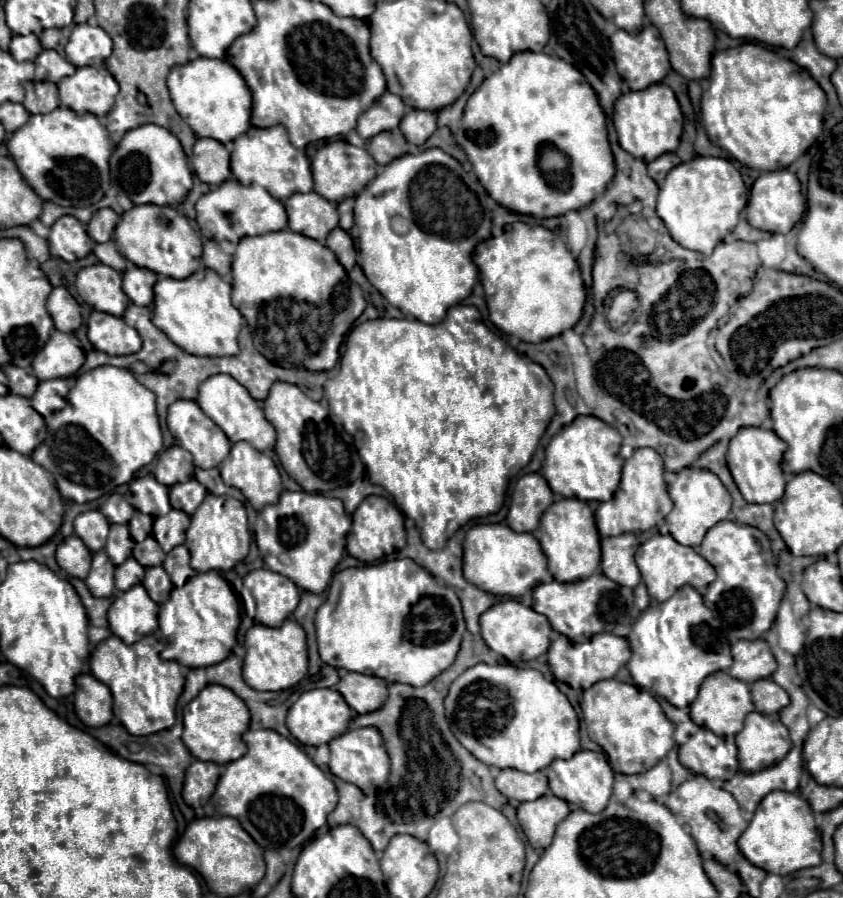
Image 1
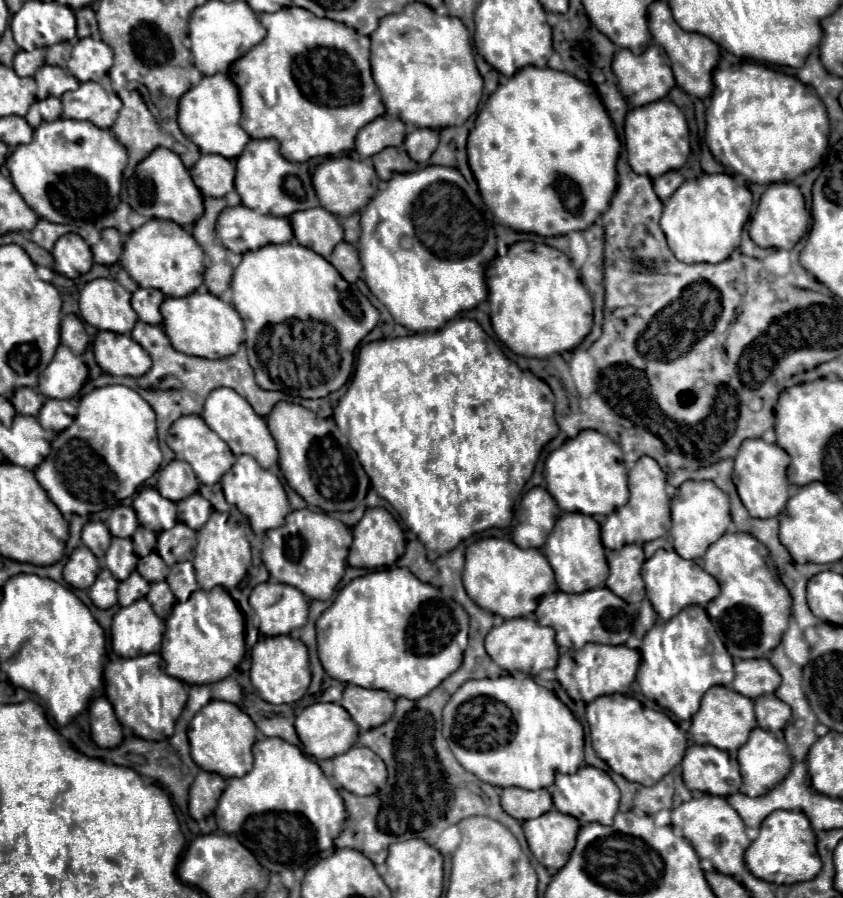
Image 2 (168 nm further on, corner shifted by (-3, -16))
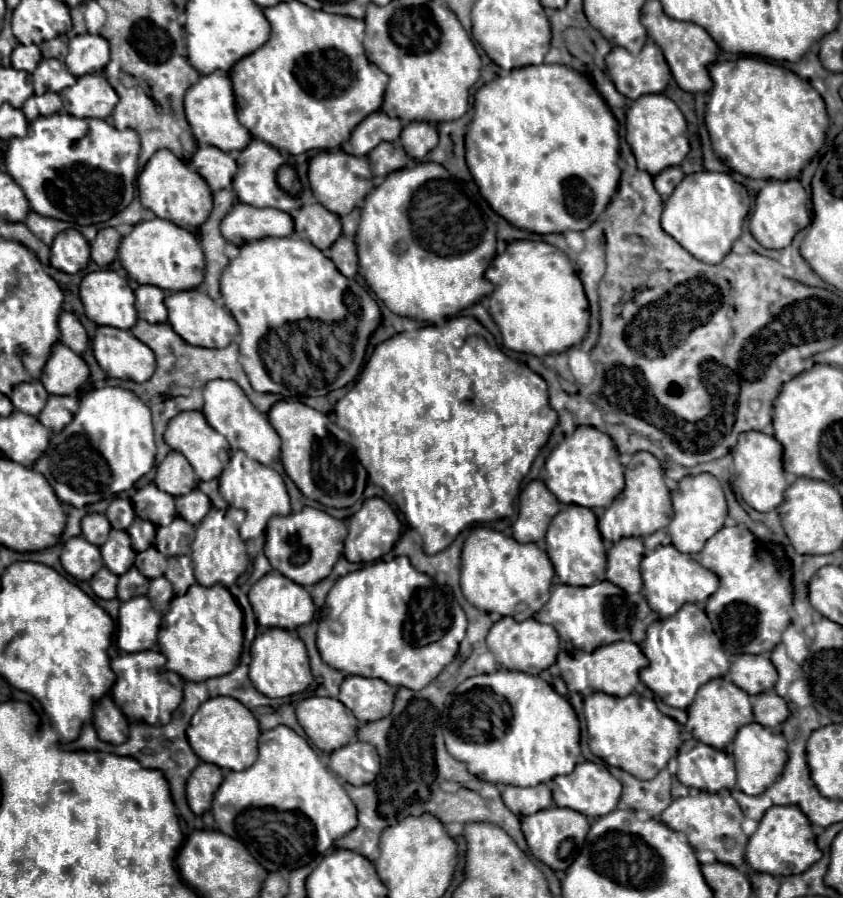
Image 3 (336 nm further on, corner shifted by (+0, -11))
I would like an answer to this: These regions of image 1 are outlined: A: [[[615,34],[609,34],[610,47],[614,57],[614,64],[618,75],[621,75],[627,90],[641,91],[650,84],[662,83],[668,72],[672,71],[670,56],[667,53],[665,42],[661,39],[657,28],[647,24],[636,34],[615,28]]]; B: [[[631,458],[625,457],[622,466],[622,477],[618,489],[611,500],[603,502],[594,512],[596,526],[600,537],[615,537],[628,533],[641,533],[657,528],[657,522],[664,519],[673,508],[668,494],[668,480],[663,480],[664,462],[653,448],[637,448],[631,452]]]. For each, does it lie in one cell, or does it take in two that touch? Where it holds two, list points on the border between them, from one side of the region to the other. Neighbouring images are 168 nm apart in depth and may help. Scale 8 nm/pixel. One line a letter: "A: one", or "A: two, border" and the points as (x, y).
A: one
B: one

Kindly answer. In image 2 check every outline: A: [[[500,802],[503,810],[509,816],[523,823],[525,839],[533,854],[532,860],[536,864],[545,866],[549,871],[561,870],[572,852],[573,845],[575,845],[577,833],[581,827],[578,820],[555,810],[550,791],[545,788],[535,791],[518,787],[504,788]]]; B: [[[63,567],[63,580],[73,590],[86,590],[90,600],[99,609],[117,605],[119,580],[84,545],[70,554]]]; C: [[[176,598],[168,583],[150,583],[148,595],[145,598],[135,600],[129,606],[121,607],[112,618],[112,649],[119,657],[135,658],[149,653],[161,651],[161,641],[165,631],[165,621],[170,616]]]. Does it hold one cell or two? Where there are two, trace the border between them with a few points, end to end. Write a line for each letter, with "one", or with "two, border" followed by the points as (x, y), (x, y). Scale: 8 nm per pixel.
A: two, border (554, 808), (536, 817), (525, 819), (522, 822)
B: two, border (103, 565), (95, 578), (87, 591)
C: two, border (145, 597), (152, 610), (164, 621)

